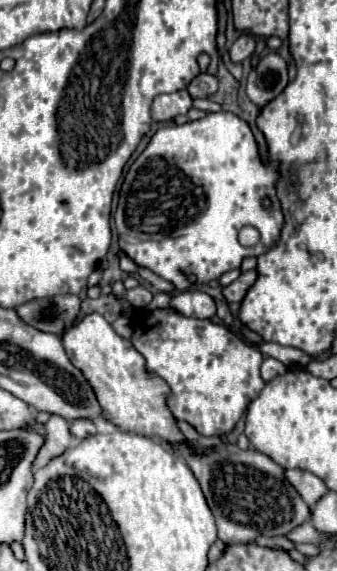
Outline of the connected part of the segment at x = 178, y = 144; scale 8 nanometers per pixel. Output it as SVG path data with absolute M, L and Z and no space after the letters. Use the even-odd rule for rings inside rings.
M218 111L184 125L160 127L150 139L148 147L130 165L120 189L120 201L114 215L120 249L138 267L154 271L162 279L174 283L174 287L180 291L192 285L188 281L188 275L194 275L198 279L198 285L218 279L222 273L238 269L242 259L256 257L268 251L270 245L278 239L284 217L276 199L276 179L278 165L264 165L260 161L258 145L248 123L234 113ZM266 197L270 199L270 207L264 207L262 203ZM246 225L252 225L260 231L260 241L254 247L242 247L238 243L238 231Z

